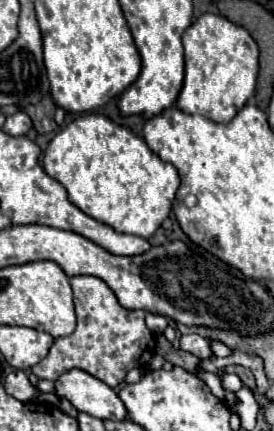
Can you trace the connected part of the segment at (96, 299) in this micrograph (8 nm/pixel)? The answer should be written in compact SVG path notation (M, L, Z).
M73 276L71 288L75 296L75 314L77 328L73 334L65 338L57 338L49 350L49 354L33 366L37 378L47 378L55 382L63 372L71 368L81 368L91 376L103 380L107 386L115 388L123 382L123 376L131 368L141 368L149 364L155 354L155 340L149 328L145 326L143 310L125 310L113 290L95 276Z

